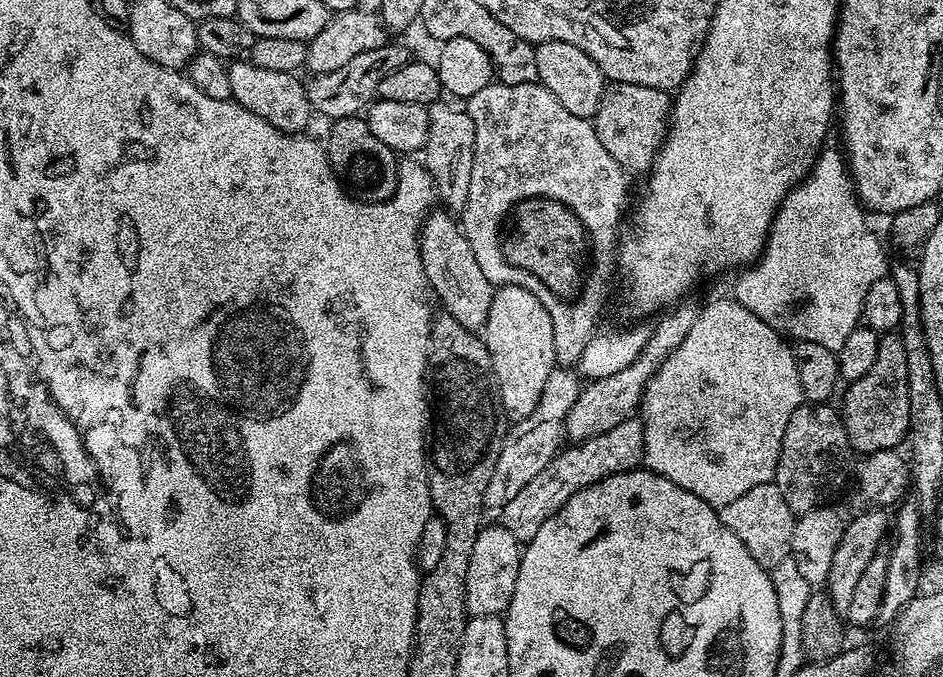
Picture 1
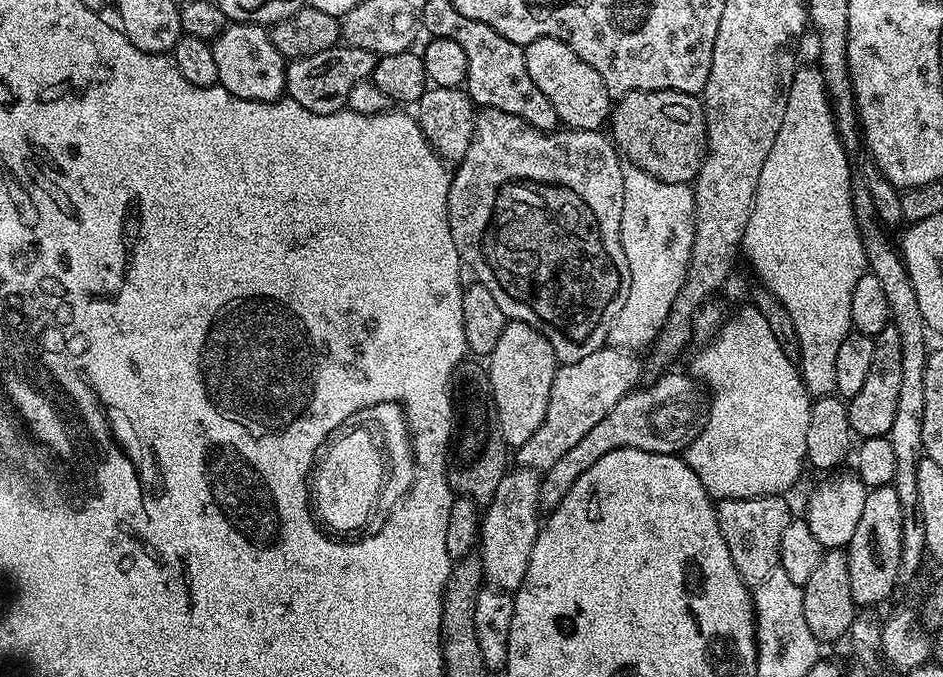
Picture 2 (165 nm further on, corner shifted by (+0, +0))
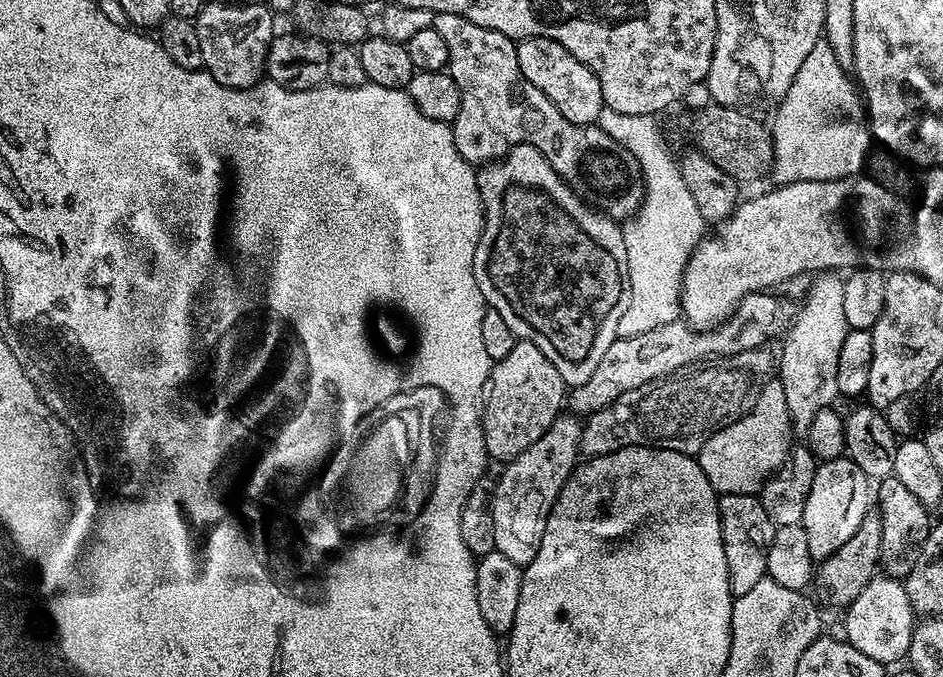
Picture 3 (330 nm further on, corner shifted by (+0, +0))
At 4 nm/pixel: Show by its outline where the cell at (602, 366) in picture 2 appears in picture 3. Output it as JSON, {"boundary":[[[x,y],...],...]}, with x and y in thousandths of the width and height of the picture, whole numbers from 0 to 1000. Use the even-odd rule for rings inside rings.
{"boundary":[[[818,430],[801,431],[787,440],[777,461],[758,484],[741,487],[732,483],[724,471],[719,471],[672,499],[654,499],[647,517],[643,517],[638,535],[634,535],[634,547],[630,547],[630,552],[626,552],[626,558],[621,558],[617,570],[601,581],[601,601],[611,612],[627,612],[647,600],[655,588],[660,588],[660,582],[668,582],[668,576],[677,576],[677,570],[685,570],[730,544],[741,532],[754,532],[757,526],[787,523],[787,517],[810,514],[813,502],[819,502],[822,496],[823,501],[830,498],[846,459],[843,448],[840,451],[836,443],[826,443],[819,436],[823,434]]]}

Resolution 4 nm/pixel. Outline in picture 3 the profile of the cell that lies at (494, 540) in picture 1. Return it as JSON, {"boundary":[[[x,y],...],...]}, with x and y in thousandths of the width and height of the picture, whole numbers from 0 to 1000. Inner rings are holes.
{"boundary":[[[595,612],[585,625],[583,635],[579,635],[579,641],[566,653],[566,659],[558,659],[554,671],[533,687],[534,699],[530,710],[525,710],[522,730],[524,806],[527,815],[537,818],[541,830],[552,836],[566,830],[571,806],[575,806],[575,789],[579,789],[583,753],[616,678],[615,648],[618,634],[614,613]]]}

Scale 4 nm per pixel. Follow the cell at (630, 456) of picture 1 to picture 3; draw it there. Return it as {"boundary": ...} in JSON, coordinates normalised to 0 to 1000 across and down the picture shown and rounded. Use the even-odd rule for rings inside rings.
{"boundary":[[[810,514],[787,517],[787,523],[757,526],[754,532],[741,532],[730,544],[719,547],[685,570],[677,570],[677,576],[668,576],[668,582],[660,582],[660,588],[655,588],[647,600],[627,610],[618,622],[619,634],[615,648],[616,669],[627,677],[668,659],[685,659],[686,662],[705,662],[716,668],[741,671],[747,654],[762,632],[769,632],[770,628],[777,626],[779,620],[785,620],[796,609],[802,598],[802,589],[820,549],[820,521],[818,526]]]}

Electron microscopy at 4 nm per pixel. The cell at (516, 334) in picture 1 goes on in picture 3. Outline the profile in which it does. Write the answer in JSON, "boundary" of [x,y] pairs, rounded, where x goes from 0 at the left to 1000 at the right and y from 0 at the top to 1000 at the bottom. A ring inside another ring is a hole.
{"boundary":[[[548,502],[537,529],[523,536],[511,586],[513,651],[519,675],[523,681],[538,682],[554,671],[558,659],[566,659],[566,653],[583,635],[599,597],[600,569],[596,564],[596,552],[587,547],[587,535],[583,535],[566,505]]]}

